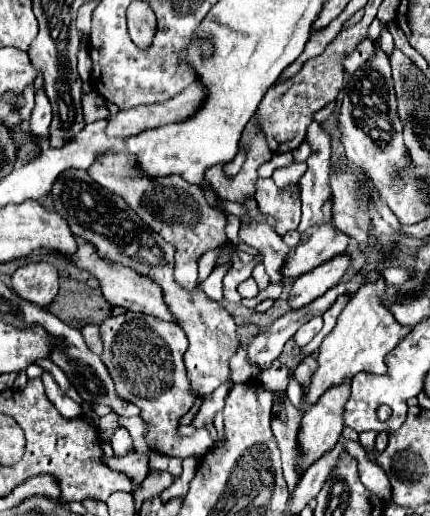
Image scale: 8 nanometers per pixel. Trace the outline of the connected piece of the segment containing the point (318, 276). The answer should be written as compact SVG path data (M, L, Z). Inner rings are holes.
M349 255L333 257L331 261L307 271L299 279L295 279L291 293L287 297L287 303L291 309L301 309L309 303L313 303L317 297L321 297L327 289L339 283L343 273L349 267Z

